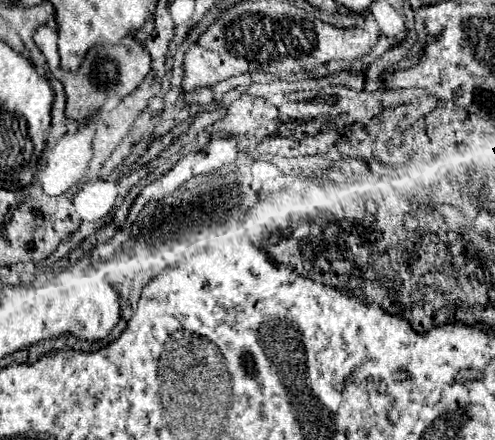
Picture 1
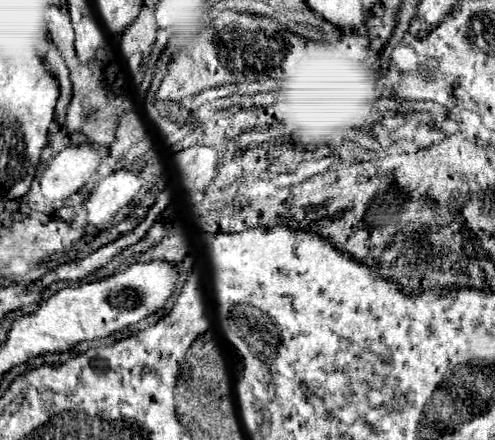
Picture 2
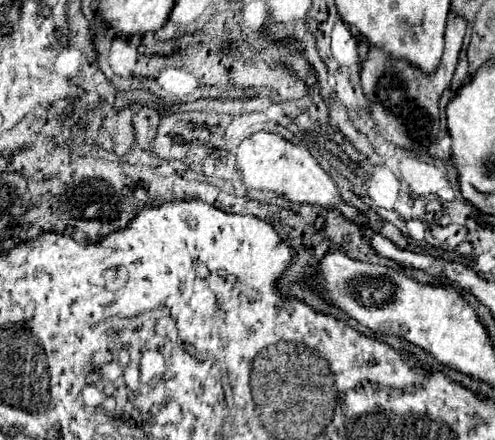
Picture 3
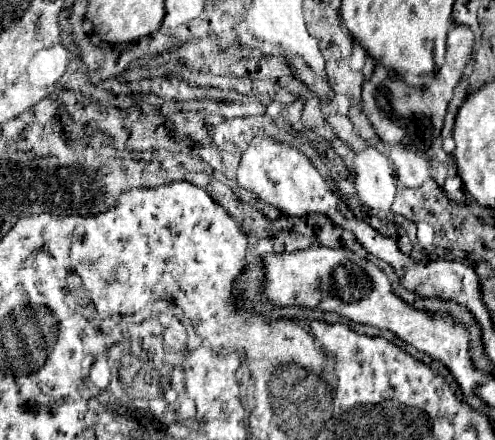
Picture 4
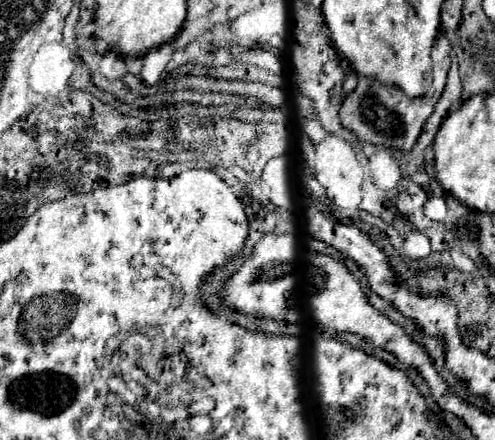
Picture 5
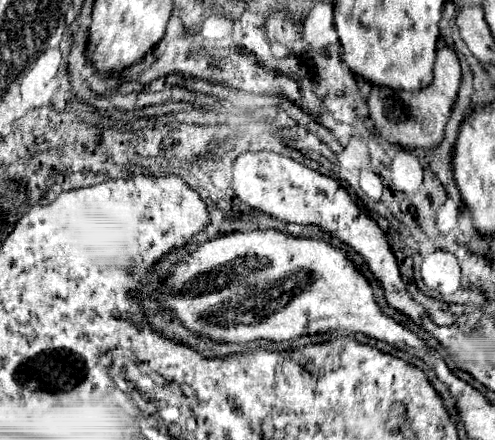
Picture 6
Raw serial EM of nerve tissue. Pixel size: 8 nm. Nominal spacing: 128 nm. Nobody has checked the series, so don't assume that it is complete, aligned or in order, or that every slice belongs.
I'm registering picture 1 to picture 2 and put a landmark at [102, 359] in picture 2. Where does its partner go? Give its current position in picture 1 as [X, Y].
[75, 371]

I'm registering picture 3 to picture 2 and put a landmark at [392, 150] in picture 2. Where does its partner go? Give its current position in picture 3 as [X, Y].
[100, 155]

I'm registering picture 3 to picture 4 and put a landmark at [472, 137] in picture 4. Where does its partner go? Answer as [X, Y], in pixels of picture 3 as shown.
[468, 143]

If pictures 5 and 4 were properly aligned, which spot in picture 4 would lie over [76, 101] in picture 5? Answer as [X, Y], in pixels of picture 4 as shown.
[62, 102]

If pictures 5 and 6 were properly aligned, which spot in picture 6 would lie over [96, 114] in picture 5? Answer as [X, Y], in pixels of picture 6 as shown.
[81, 123]

